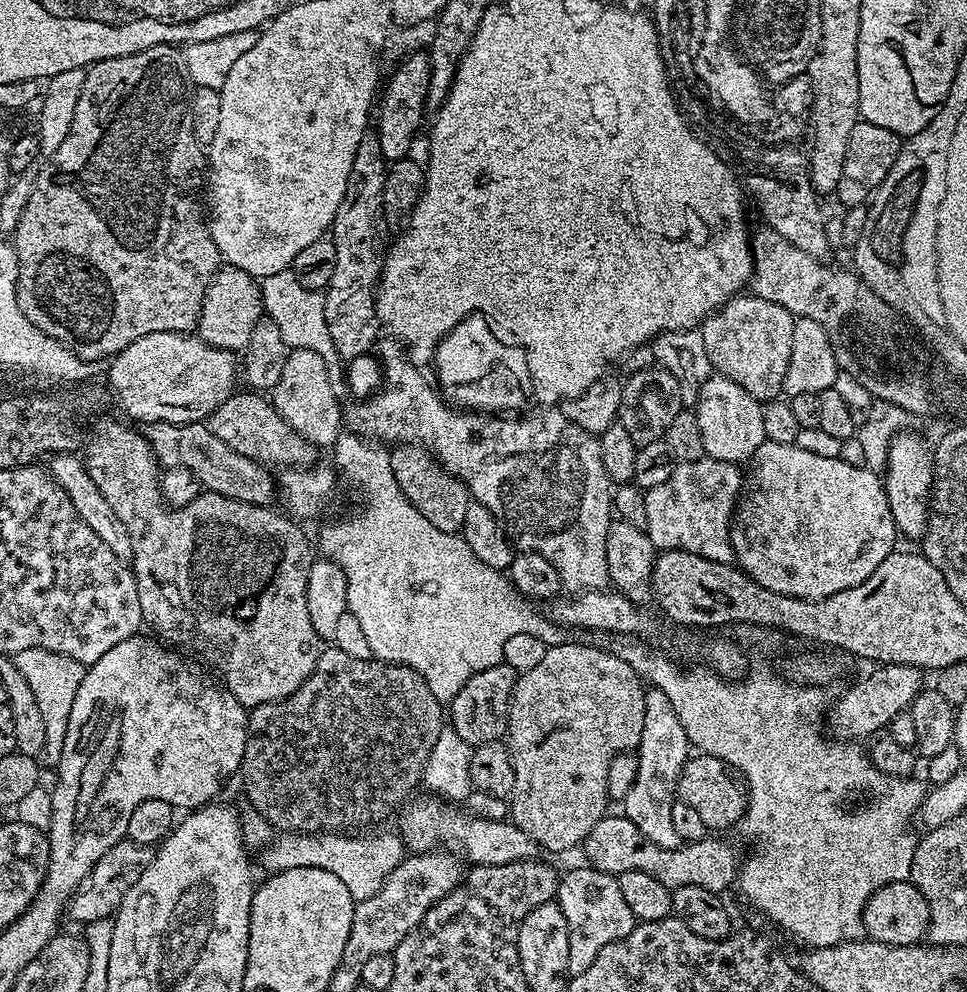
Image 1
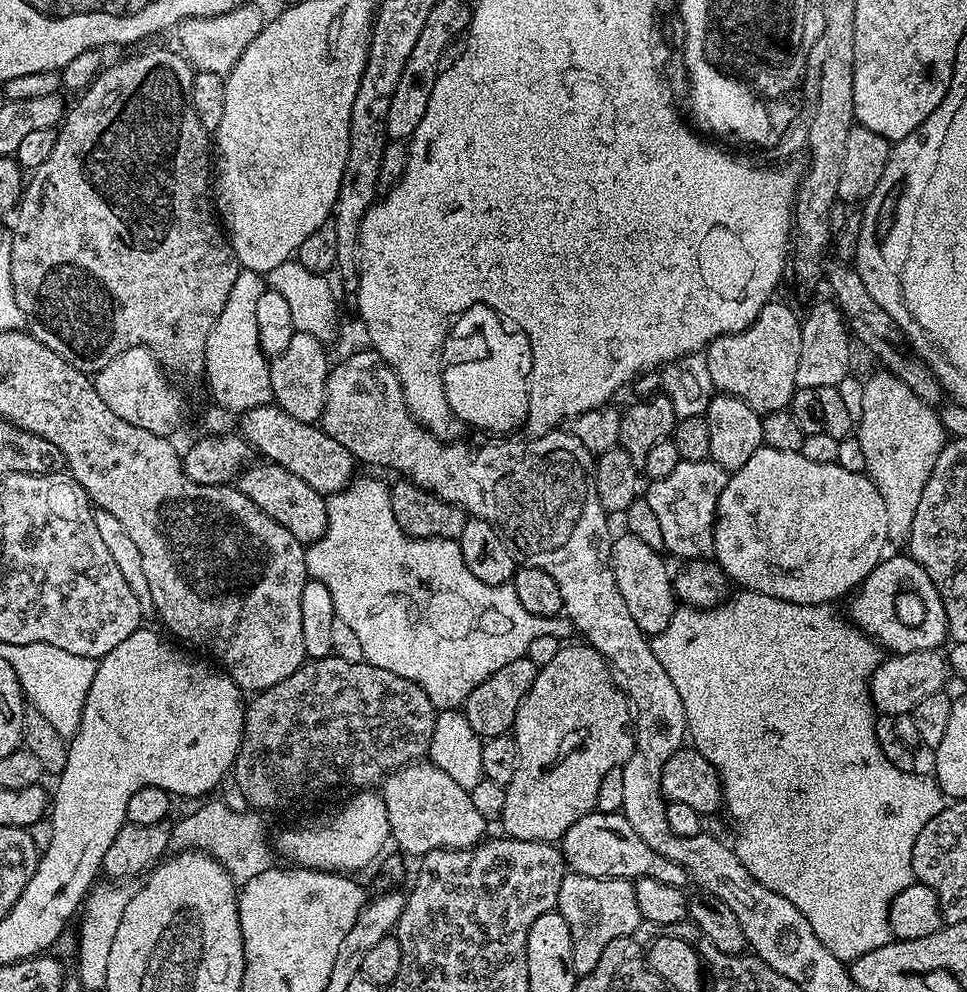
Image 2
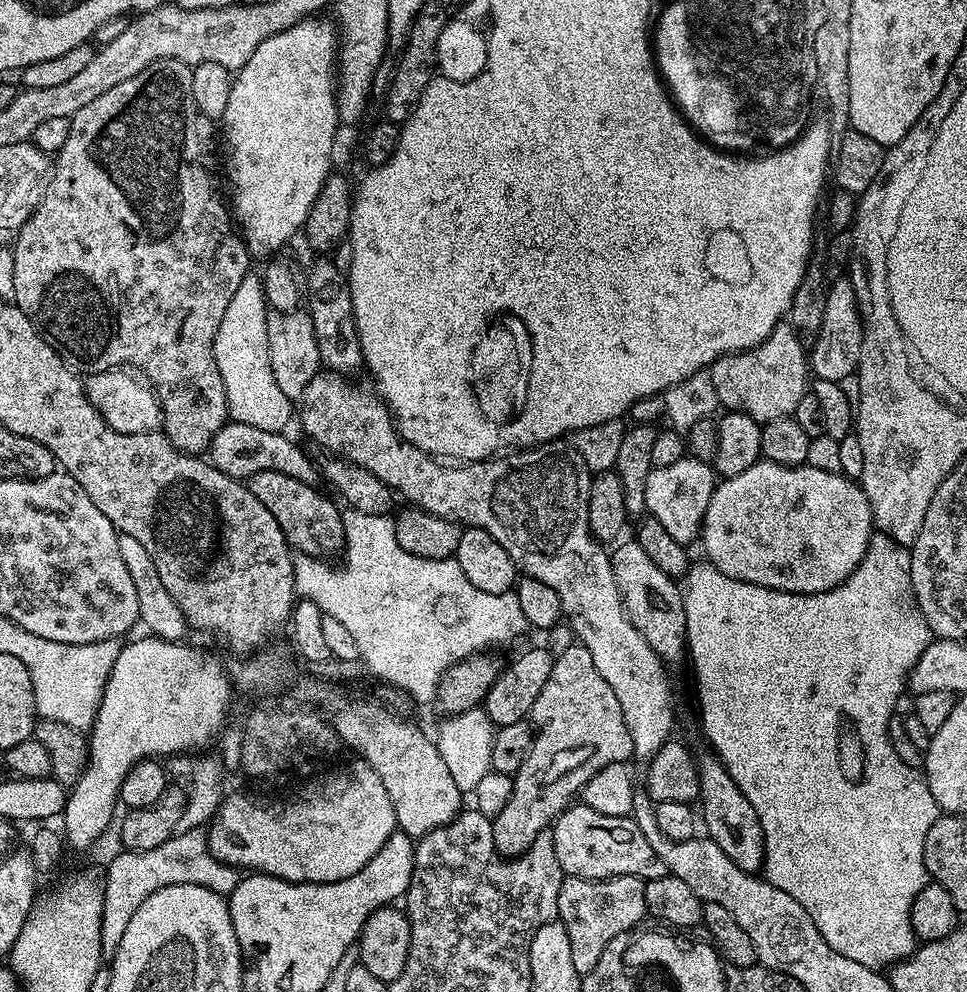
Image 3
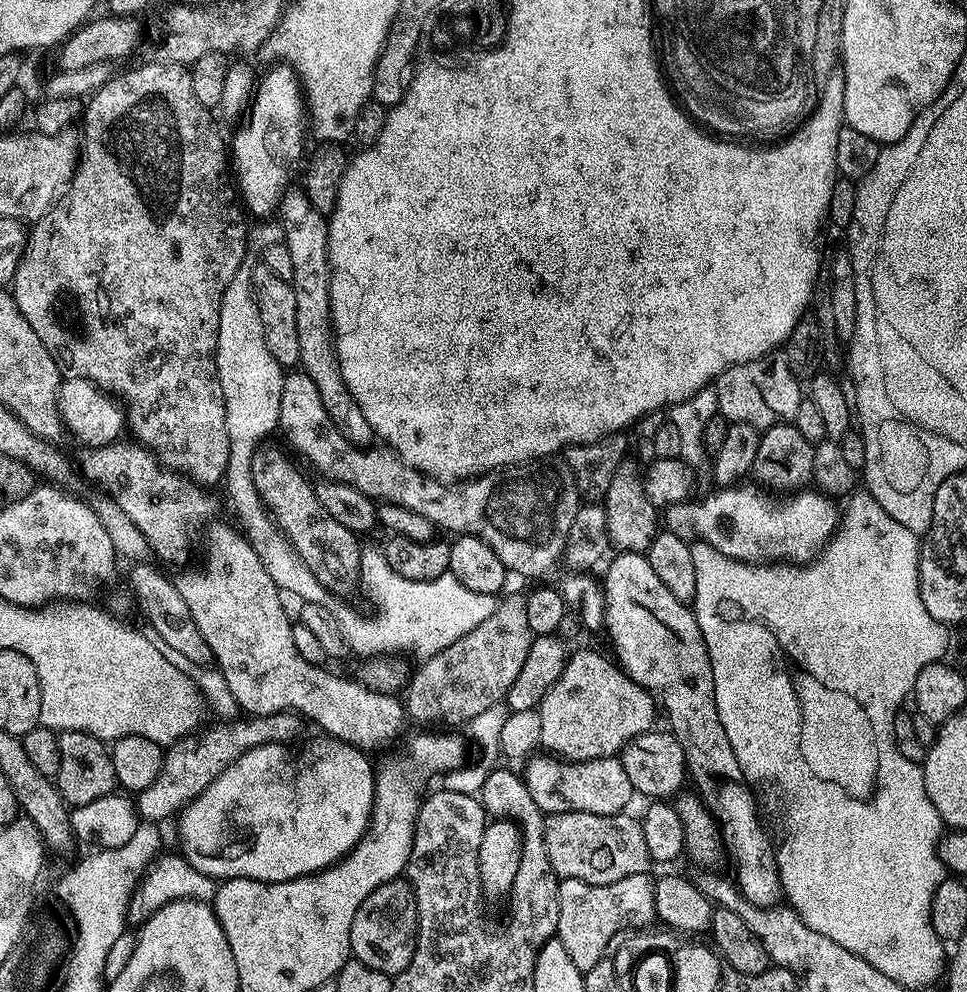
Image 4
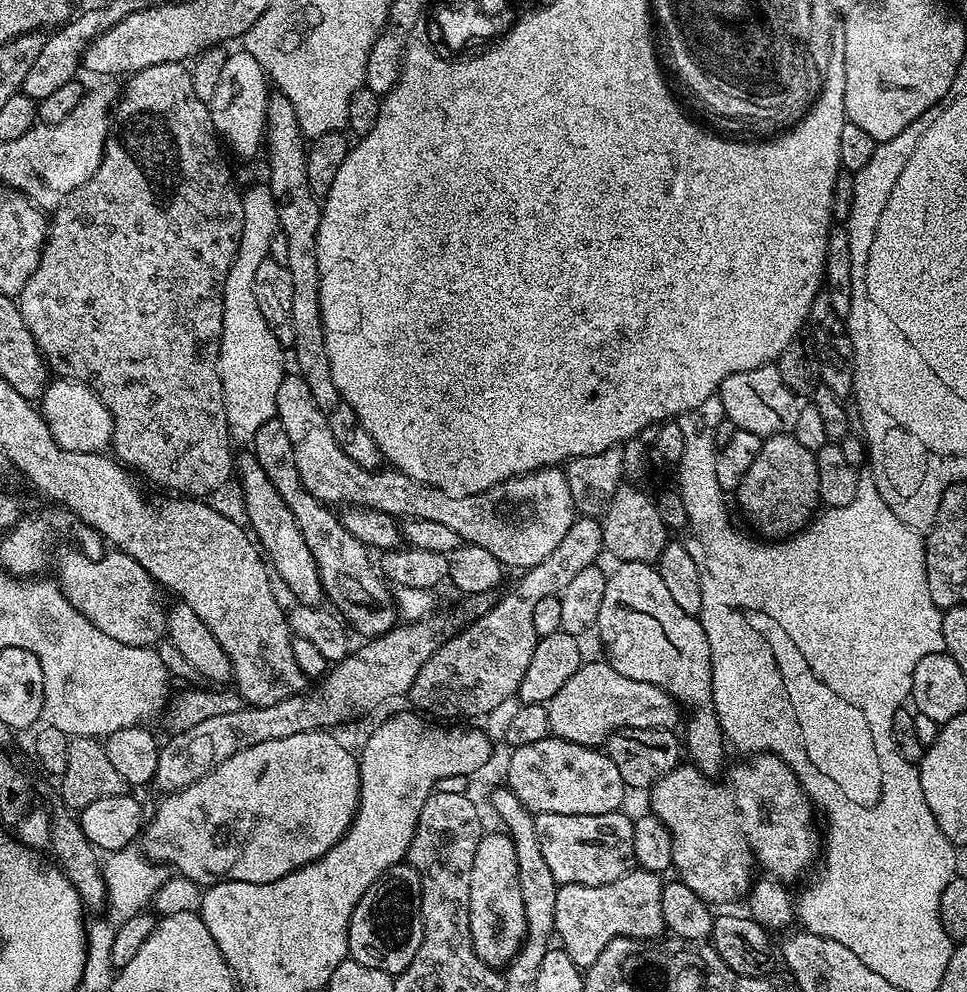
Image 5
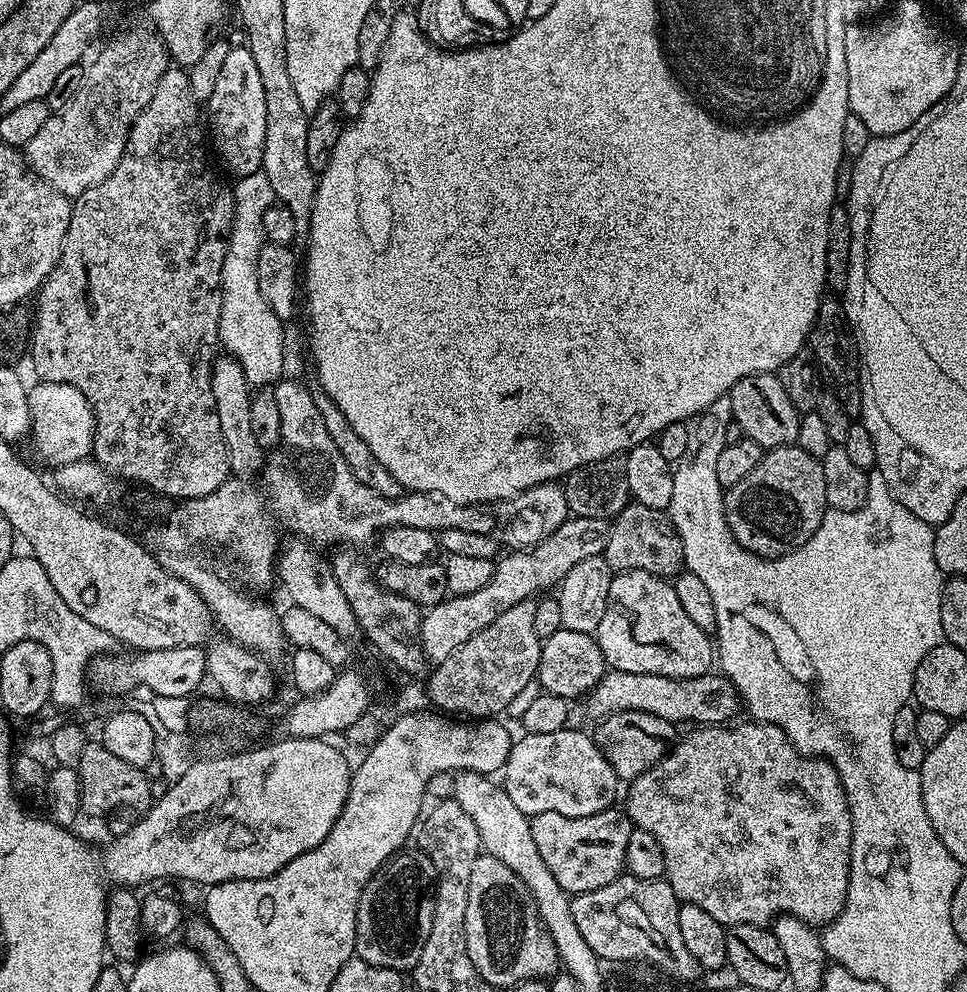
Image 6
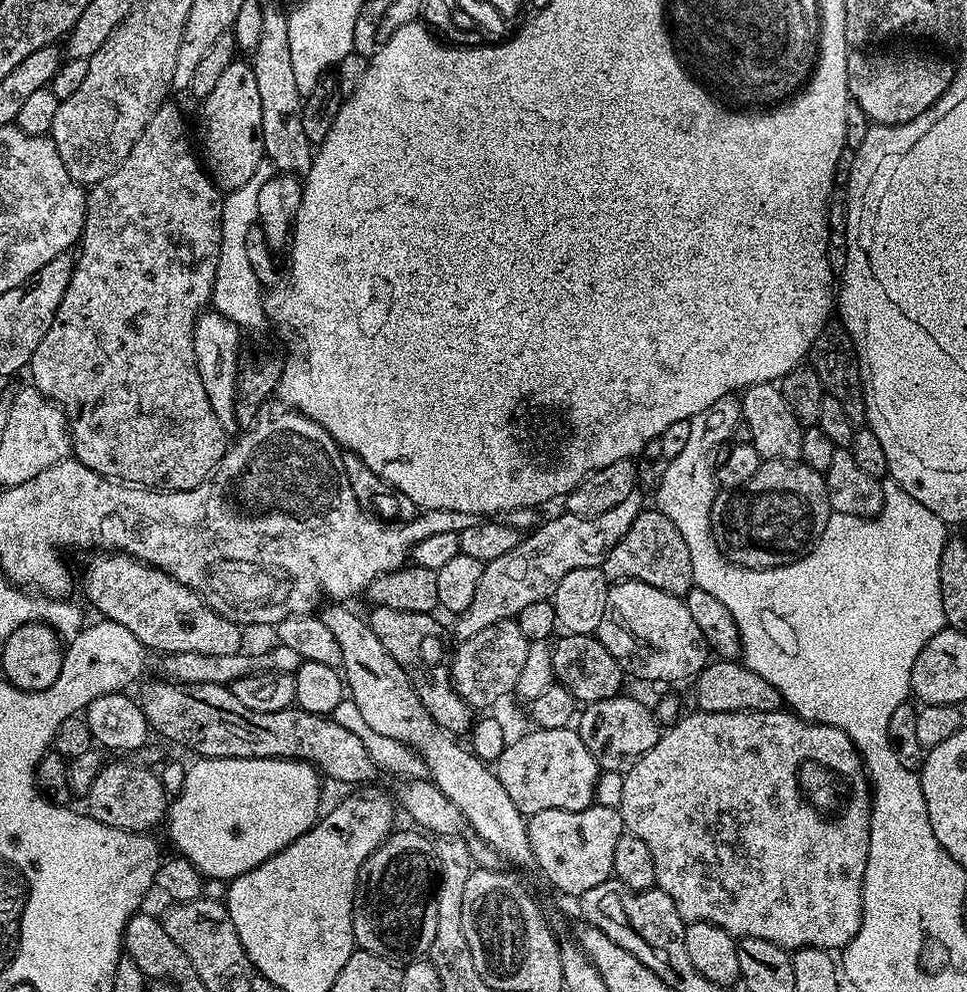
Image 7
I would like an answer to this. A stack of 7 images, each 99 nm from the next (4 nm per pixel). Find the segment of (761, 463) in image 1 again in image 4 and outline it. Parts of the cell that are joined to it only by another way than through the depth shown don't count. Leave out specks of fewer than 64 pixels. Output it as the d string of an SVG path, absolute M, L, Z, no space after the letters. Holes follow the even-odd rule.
M724 486L713 496L708 496L704 504L672 504L662 514L662 524L665 529L678 538L689 542L709 544L718 554L738 563L753 566L765 566L787 562L792 566L804 566L820 556L827 548L829 541L836 535L838 525L842 520L842 512L836 509L837 501L819 490L796 490L791 494L776 494L771 496L771 491L764 490L760 493L759 487L744 488L745 486Z

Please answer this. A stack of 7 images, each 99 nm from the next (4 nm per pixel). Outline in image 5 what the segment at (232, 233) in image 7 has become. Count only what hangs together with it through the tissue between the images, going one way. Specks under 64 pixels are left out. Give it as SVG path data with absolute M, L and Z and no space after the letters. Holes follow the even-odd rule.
M260 182L242 196L242 242L238 242L238 254L226 274L222 302L220 381L224 387L228 435L237 445L252 441L262 422L277 419L278 386L282 386L286 375L285 349L274 338L272 327L262 318L262 310L258 310L258 298L254 298L254 274L259 264L269 259L270 242L278 231L278 206L267 183Z

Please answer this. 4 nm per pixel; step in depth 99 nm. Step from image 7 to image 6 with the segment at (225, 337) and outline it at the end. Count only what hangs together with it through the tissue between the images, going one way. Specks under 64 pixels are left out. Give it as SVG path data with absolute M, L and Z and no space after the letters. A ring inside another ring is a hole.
M220 354L212 361L212 389L214 390L214 406L218 414L218 426L222 426L222 438L226 442L228 467L237 477L252 478L260 467L262 469L265 467L266 452L261 448L258 438L254 438L254 429L250 426L250 406L252 405L250 385L242 366L235 358Z

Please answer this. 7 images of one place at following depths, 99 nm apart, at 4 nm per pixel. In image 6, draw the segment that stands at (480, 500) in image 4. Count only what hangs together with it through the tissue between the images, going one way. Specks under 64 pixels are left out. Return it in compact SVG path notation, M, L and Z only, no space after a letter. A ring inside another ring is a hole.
M284 378L275 385L274 391L278 402L278 418L282 420L279 445L271 449L266 464L270 469L276 468L268 476L272 488L276 491L276 516L284 520L288 528L297 528L301 537L320 544L332 544L336 539L344 540L345 545L360 546L372 535L385 528L392 528L395 524L402 526L418 526L434 533L439 533L442 528L453 528L454 530L470 530L474 534L486 534L494 537L501 545L505 544L508 550L531 550L542 543L562 522L569 519L570 513L566 506L566 494L559 483L539 484L530 486L510 498L501 500L490 500L487 504L459 504L450 502L445 496L435 496L433 492L408 492L401 494L393 500L384 500L382 494L370 490L370 486L362 486L354 478L350 466L338 454L338 446L330 438L326 426L322 426L322 414L318 406L314 406L314 392L304 384L296 380Z

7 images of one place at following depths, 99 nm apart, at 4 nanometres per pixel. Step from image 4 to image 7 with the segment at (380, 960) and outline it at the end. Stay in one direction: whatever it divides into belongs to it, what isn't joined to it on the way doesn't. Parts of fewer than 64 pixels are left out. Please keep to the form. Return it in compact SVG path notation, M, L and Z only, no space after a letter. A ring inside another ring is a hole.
M411 830L412 832L393 831L386 839L375 848L366 858L366 862L360 867L360 881L356 883L356 905L352 907L352 933L356 939L356 948L362 952L386 956L393 962L411 962L425 954L431 953L434 942L434 930L438 930L438 910L440 902L438 899L438 865L436 862L436 850L433 841L423 831Z

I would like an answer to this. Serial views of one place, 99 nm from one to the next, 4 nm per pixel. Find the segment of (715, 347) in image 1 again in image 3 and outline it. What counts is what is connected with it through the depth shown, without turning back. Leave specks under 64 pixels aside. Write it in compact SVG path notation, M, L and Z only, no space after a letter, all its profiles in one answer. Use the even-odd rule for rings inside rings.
M788 322L779 324L758 346L718 358L710 371L719 407L746 414L761 426L792 416L810 388L810 356L805 341Z

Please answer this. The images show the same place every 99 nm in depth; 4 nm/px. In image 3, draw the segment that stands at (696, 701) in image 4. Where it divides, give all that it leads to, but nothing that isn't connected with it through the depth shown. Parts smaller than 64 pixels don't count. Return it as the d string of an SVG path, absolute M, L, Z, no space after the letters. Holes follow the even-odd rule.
M635 542L621 546L611 553L614 578L618 582L620 595L624 597L624 608L630 622L646 638L654 654L665 662L685 659L688 635L686 634L686 614L684 613L685 597L671 576L662 574L654 561L646 555L646 550ZM715 754L707 755L704 757L701 755L696 761L698 782L700 783L698 804L704 807L704 816L702 812L703 831L704 828L708 831L705 832L707 839L715 842L726 853L726 858L730 858L730 862L734 862L734 866L738 866L738 870L753 874L759 873L764 866L764 835L762 834L762 826L758 822L758 814L754 814L754 806L750 806L746 794L742 794L742 790L738 790L734 778L730 778L730 774L722 761Z

